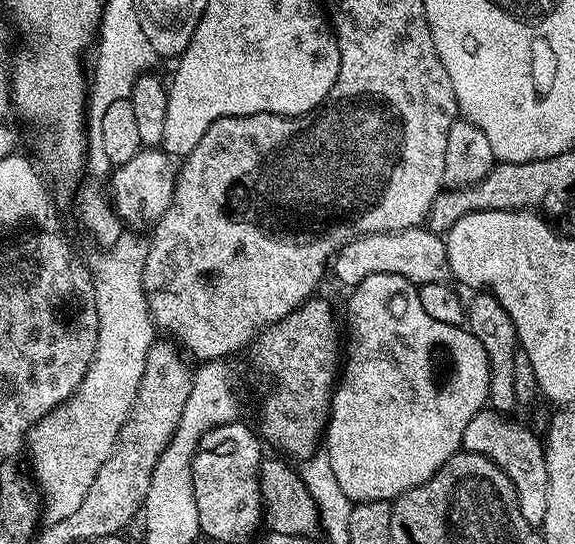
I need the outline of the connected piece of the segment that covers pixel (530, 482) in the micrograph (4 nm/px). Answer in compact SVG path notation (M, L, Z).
M484 408L478 410L473 416L473 420L469 420L469 424L465 428L465 436L463 437L462 449L469 454L483 454L489 460L493 460L505 472L505 476L509 476L509 480L513 484L513 488L517 492L517 504L521 508L521 516L525 516L525 520L529 520L529 524L533 527L542 527L545 520L545 508L549 504L549 472L547 471L547 451L544 443L530 430L527 426L522 426L519 422L510 422L506 413Z

